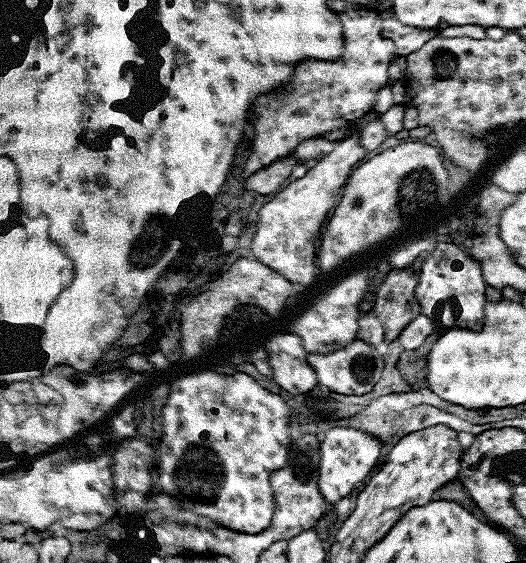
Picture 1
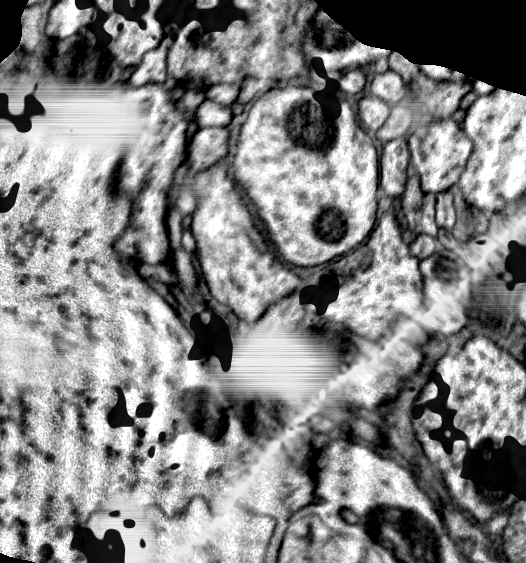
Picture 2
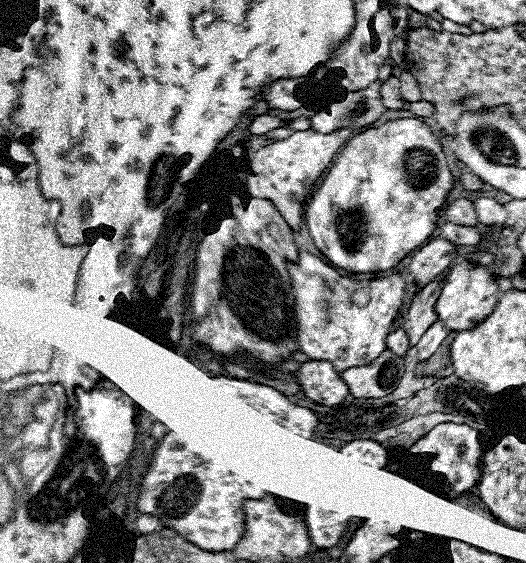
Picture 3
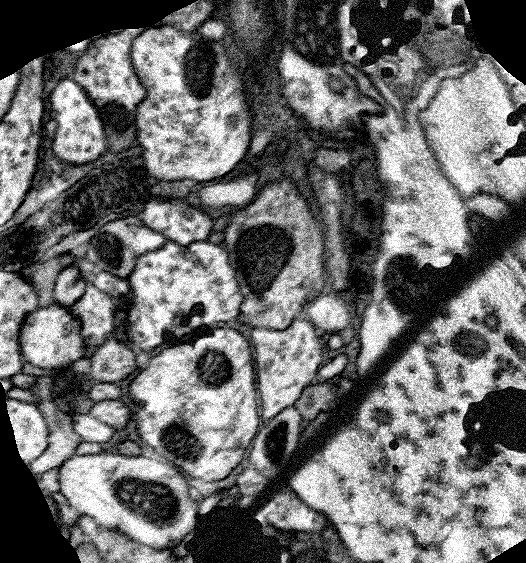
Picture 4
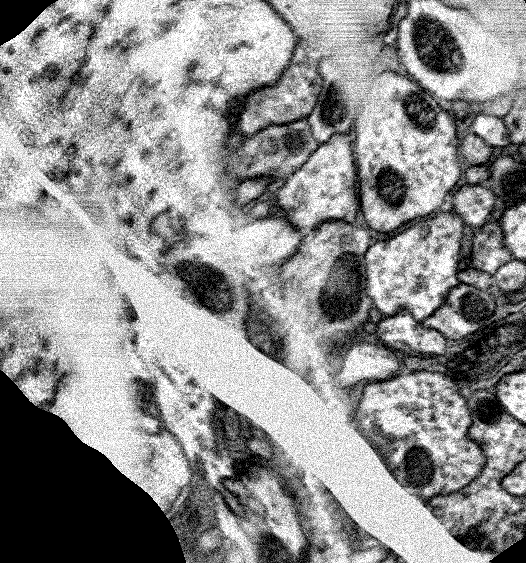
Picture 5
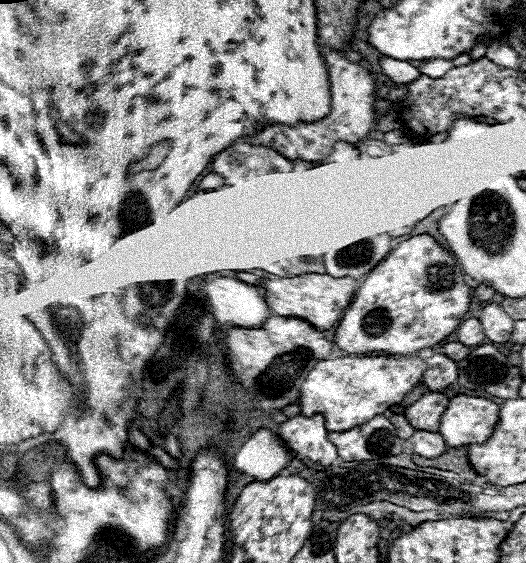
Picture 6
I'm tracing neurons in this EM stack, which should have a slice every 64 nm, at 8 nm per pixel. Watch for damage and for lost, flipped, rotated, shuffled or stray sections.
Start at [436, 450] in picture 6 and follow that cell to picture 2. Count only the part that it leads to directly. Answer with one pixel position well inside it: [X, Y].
[445, 216]

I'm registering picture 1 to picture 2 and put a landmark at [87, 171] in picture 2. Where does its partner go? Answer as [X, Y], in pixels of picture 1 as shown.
[312, 43]

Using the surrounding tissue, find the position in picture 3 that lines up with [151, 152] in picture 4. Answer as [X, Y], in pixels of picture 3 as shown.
[307, 428]

